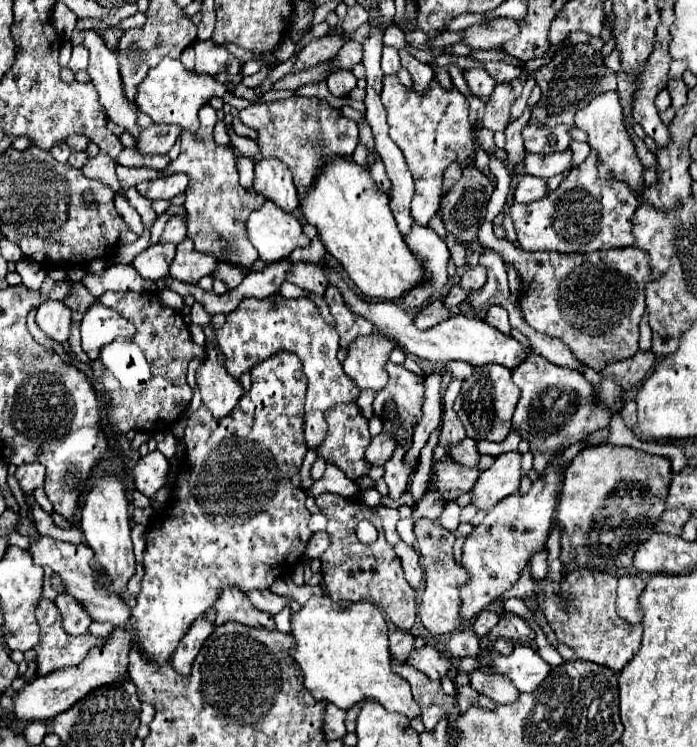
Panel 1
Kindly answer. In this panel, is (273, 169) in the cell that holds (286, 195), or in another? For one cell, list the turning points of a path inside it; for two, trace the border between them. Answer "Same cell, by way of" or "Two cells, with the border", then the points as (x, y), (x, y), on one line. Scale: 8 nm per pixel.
Same cell, by way of (273, 182)

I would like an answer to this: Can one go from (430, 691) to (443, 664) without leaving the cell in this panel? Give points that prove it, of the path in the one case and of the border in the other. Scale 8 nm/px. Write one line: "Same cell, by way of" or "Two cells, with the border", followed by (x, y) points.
Two cells, with the border (407, 661), (411, 667), (423, 672), (427, 679), (440, 681)

